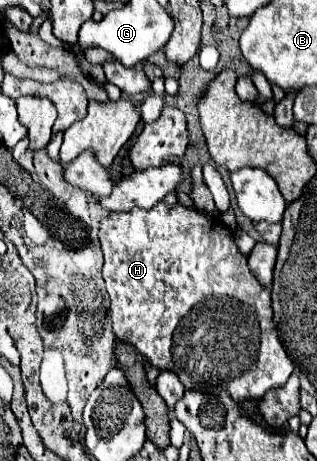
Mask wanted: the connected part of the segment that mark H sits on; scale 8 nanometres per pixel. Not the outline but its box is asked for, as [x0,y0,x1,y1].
[100,203,294,403]

